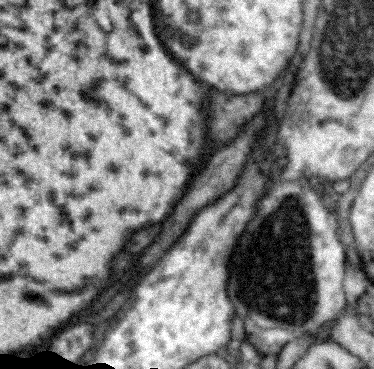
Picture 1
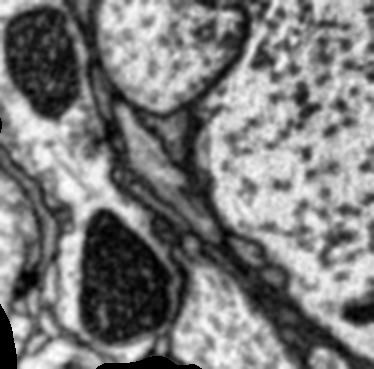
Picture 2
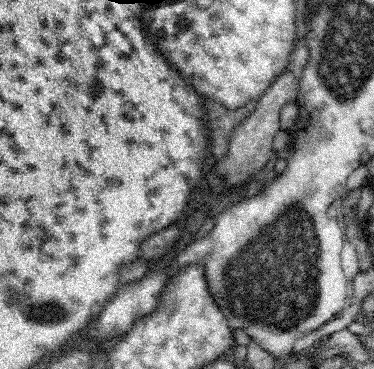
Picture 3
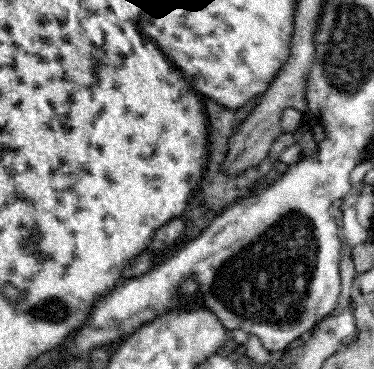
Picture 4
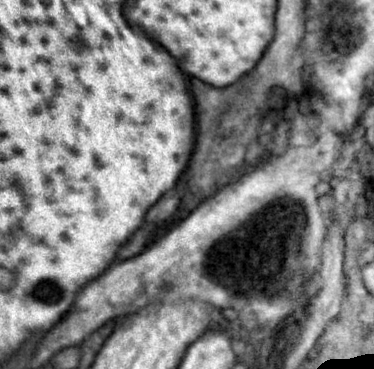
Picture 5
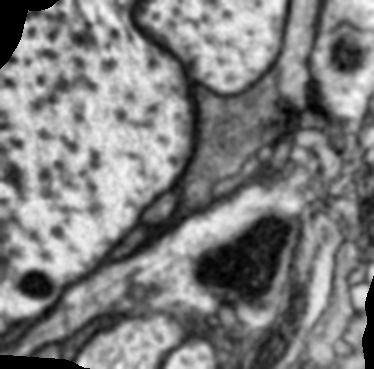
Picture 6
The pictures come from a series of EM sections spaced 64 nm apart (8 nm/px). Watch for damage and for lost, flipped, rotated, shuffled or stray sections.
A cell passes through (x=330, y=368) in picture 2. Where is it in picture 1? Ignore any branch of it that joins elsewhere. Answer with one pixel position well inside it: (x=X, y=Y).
(x=69, y=346)

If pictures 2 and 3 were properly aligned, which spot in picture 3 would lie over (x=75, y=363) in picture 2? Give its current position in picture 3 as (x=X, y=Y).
(x=331, y=351)

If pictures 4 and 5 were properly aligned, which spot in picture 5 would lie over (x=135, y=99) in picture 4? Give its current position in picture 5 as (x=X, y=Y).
(x=122, y=81)

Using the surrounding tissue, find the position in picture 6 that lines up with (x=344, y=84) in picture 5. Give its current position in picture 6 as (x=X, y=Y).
(x=348, y=103)

